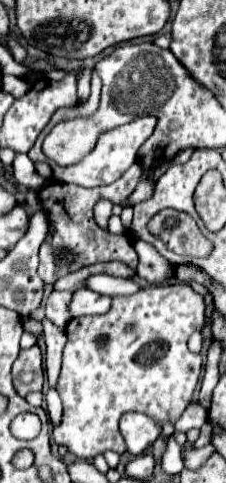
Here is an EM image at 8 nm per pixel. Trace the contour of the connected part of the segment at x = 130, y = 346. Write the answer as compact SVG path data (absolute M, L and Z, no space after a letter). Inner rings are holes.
M181 282L147 286L131 296L111 296L109 314L71 320L67 326L67 344L63 350L63 366L57 384L57 392L63 400L63 420L61 426L53 430L55 442L65 444L77 458L93 460L105 450L113 450L117 454L125 452L125 442L119 434L119 418L123 412L141 412L153 418L159 426L165 426L167 422L175 424L193 396L203 364L201 358L191 358L187 340L193 332L201 332L205 324L205 298L189 284ZM101 334L109 338L105 348L97 348L95 344Z

